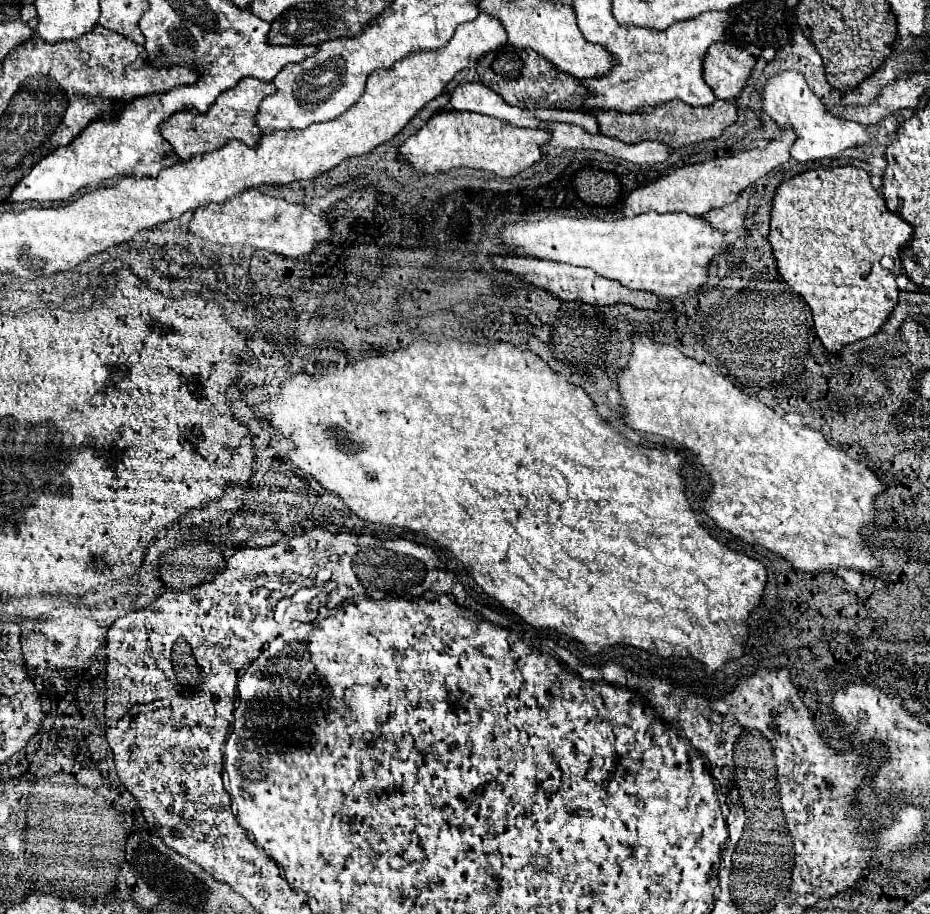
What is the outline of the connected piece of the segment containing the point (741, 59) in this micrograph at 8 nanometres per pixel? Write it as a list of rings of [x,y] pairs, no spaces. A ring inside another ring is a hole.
[[[713,44],[705,56],[703,76],[719,100],[733,100],[747,84],[755,62],[755,56],[747,48]]]

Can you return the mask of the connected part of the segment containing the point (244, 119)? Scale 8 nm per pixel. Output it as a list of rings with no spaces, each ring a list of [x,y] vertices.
[[[247,76],[239,80],[233,88],[223,92],[203,116],[193,108],[183,108],[181,112],[175,112],[169,120],[161,124],[161,136],[173,146],[173,152],[177,154],[179,160],[191,158],[197,152],[203,154],[219,150],[229,140],[241,140],[247,146],[255,146],[257,140],[261,138],[261,130],[257,130],[257,126],[253,124],[253,116],[257,114],[261,100],[271,94],[271,88],[273,88],[271,82],[261,82],[257,78]]]

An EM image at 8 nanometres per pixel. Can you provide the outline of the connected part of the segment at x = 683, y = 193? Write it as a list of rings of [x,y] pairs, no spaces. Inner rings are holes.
[[[785,128],[765,148],[677,168],[671,174],[661,176],[659,180],[647,184],[647,186],[641,186],[639,190],[633,190],[623,200],[623,210],[633,210],[635,214],[655,210],[655,212],[687,212],[693,216],[703,216],[709,210],[735,202],[747,186],[753,186],[759,178],[763,178],[777,166],[785,164],[789,160],[789,148],[793,146],[795,140],[797,140],[795,132],[791,128]]]

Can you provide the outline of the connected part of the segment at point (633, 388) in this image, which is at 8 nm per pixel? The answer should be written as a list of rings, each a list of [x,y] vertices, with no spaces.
[[[633,336],[629,366],[619,372],[619,392],[625,404],[625,424],[637,432],[657,434],[687,448],[713,480],[705,512],[721,530],[739,536],[747,544],[759,544],[779,554],[803,572],[855,570],[861,574],[887,572],[871,554],[861,534],[871,526],[877,508],[875,500],[887,490],[879,476],[845,450],[833,448],[825,436],[807,428],[797,414],[777,414],[761,400],[747,396],[725,376],[705,364],[683,356],[675,346],[655,344],[647,336]]]

